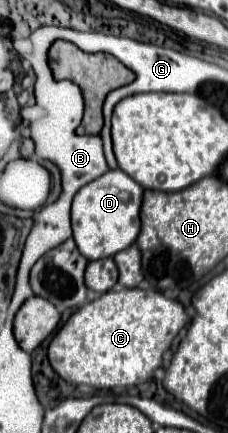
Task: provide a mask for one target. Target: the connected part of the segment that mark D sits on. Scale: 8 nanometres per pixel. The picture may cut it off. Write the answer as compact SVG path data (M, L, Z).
M122 169L104 173L100 179L84 185L72 201L72 237L78 251L88 259L112 257L136 241L140 231L140 203L142 187L130 179Z

